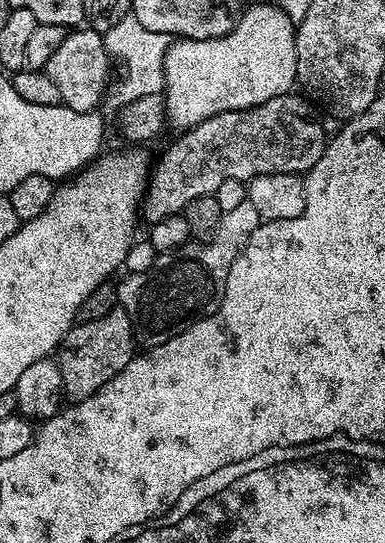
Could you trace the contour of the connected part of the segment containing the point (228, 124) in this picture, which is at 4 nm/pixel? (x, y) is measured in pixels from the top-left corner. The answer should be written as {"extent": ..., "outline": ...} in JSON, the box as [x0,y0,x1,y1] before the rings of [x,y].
{"extent":[142,93,326,224],"outline":[[[296,93],[279,95],[273,99],[264,100],[264,102],[257,104],[256,107],[247,107],[241,111],[223,111],[214,117],[203,119],[197,127],[189,127],[183,133],[177,134],[180,136],[165,149],[164,156],[162,156],[157,163],[155,160],[154,166],[151,168],[146,194],[142,200],[143,218],[145,215],[145,217],[148,218],[147,222],[149,224],[154,224],[171,215],[179,215],[183,212],[186,205],[190,205],[190,201],[194,201],[203,195],[215,195],[219,185],[222,184],[222,181],[226,181],[227,179],[241,179],[247,181],[254,177],[258,177],[259,175],[265,175],[266,173],[294,173],[295,175],[299,175],[311,171],[313,165],[322,157],[322,153],[326,146],[326,138],[324,139],[324,127],[320,124],[319,117],[312,112],[311,105],[307,103],[309,100],[307,98],[304,99],[299,99],[299,97],[296,96]]]}

